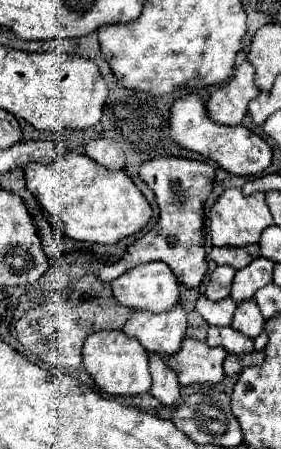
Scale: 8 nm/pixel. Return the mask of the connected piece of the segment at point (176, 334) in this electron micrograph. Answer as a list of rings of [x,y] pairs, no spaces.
[[[176,305],[166,313],[150,313],[138,309],[132,311],[122,331],[124,335],[138,339],[148,353],[168,357],[178,353],[184,341],[186,311],[182,305]]]

